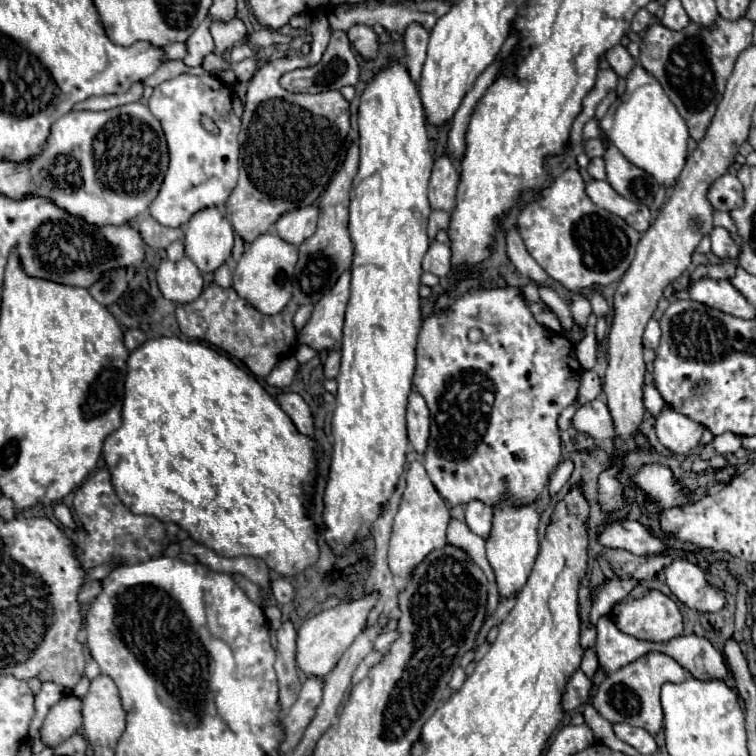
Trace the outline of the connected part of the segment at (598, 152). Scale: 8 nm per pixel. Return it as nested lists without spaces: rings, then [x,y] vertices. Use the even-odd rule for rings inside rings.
[[[587,139],[585,141],[585,153],[589,157],[601,157],[605,153],[605,145],[601,139]]]

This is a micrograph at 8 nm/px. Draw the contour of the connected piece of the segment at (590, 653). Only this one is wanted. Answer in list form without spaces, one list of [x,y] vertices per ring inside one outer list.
[[[585,649],[585,655],[583,655],[583,661],[581,661],[581,669],[585,671],[587,677],[591,677],[595,673],[595,665],[597,663],[597,657],[595,657],[595,651],[593,649]]]

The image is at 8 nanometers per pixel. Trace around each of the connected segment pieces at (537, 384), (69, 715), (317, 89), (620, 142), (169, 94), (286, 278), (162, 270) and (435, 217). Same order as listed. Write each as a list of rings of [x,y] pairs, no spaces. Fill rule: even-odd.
[[[508,286],[488,290],[476,289],[476,291],[470,288],[467,293],[455,297],[455,301],[451,303],[449,309],[439,309],[433,315],[425,317],[421,333],[419,333],[419,343],[417,343],[417,367],[415,367],[413,389],[423,395],[429,411],[431,411],[431,437],[429,437],[429,447],[425,451],[425,469],[427,469],[435,489],[441,493],[441,497],[445,501],[449,501],[451,505],[469,503],[471,499],[479,499],[487,505],[495,505],[503,493],[509,493],[515,503],[533,503],[537,499],[537,495],[541,493],[541,489],[545,487],[545,483],[549,481],[551,471],[555,471],[555,467],[561,461],[561,435],[559,435],[557,419],[559,419],[561,411],[569,403],[575,401],[579,383],[581,383],[581,375],[583,375],[583,369],[577,361],[575,345],[569,339],[565,339],[563,335],[557,335],[551,329],[536,322],[524,302],[524,295],[519,287]],[[471,329],[479,329],[483,333],[481,341],[477,341],[477,343],[469,341],[467,333]]]
[[[65,695],[59,703],[55,703],[41,727],[41,739],[47,747],[57,747],[69,739],[69,735],[81,729],[81,699],[75,695]]]
[[[333,31],[329,47],[319,65],[295,69],[281,77],[281,87],[291,93],[321,93],[327,89],[341,89],[355,85],[359,79],[359,65],[351,51],[345,31]]]
[[[641,65],[627,75],[625,93],[609,107],[607,115],[601,119],[601,129],[635,167],[649,173],[661,187],[671,189],[675,185],[685,165],[689,131],[657,79],[653,79],[653,75],[649,75]]]
[[[205,73],[203,77],[179,75],[157,85],[149,99],[149,109],[161,121],[171,157],[161,191],[149,211],[165,227],[183,227],[197,211],[225,205],[235,189],[239,173],[237,135],[245,107],[233,87],[217,75]],[[203,113],[217,123],[219,135],[211,135],[201,127]]]
[[[273,233],[259,235],[251,245],[247,245],[241,261],[233,273],[233,289],[241,299],[253,305],[265,315],[279,313],[293,297],[293,271],[297,265],[297,247],[285,243]]]
[[[187,257],[177,263],[165,259],[157,269],[157,283],[163,297],[177,305],[195,301],[203,291],[203,277]]]
[[[431,211],[431,217],[429,217],[429,229],[427,229],[431,241],[435,241],[437,231],[449,227],[449,219],[451,219],[451,215],[449,215],[447,211]]]

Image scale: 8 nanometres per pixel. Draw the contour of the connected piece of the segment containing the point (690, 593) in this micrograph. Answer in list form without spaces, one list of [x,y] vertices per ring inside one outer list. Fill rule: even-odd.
[[[675,559],[665,567],[665,577],[671,593],[691,609],[719,611],[725,601],[725,593],[709,587],[705,571],[685,559]]]

